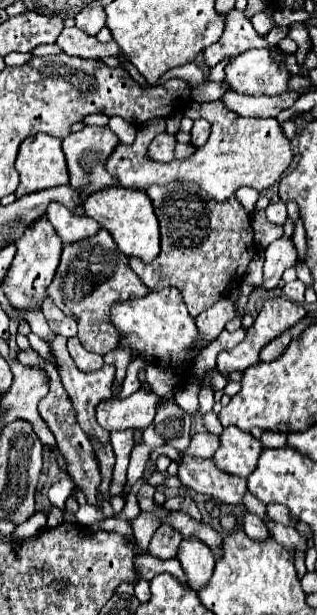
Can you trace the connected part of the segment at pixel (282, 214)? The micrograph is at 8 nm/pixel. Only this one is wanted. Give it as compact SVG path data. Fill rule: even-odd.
M281 200L275 202L275 204L269 204L265 212L267 212L269 222L273 222L273 224L281 224L283 226L283 222L287 220L287 210L285 210L285 204Z

